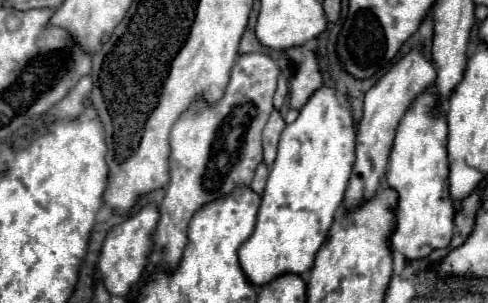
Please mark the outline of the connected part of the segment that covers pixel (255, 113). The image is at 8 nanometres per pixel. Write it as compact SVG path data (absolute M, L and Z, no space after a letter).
M244 53L236 59L230 81L226 85L224 97L216 103L210 105L206 99L198 97L174 123L172 133L170 133L170 183L166 187L166 197L160 205L160 221L154 233L154 251L150 255L150 265L146 275L152 269L174 269L182 257L182 251L186 247L186 229L192 219L192 215L204 205L210 203L218 197L228 195L234 187L238 185L250 185L256 167L262 163L262 129L274 111L272 107L272 97L276 91L276 79L280 75L280 69L276 63L264 55L264 53Z

